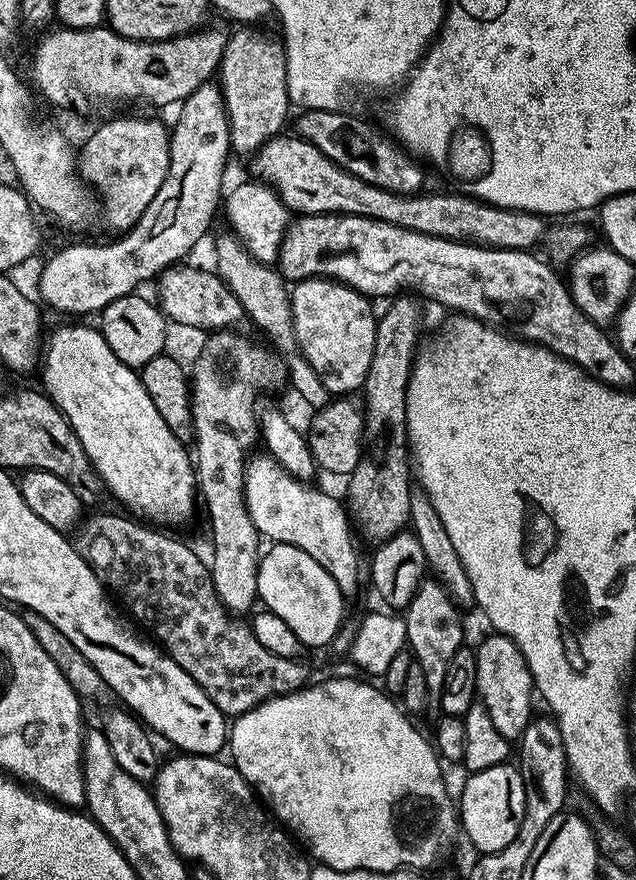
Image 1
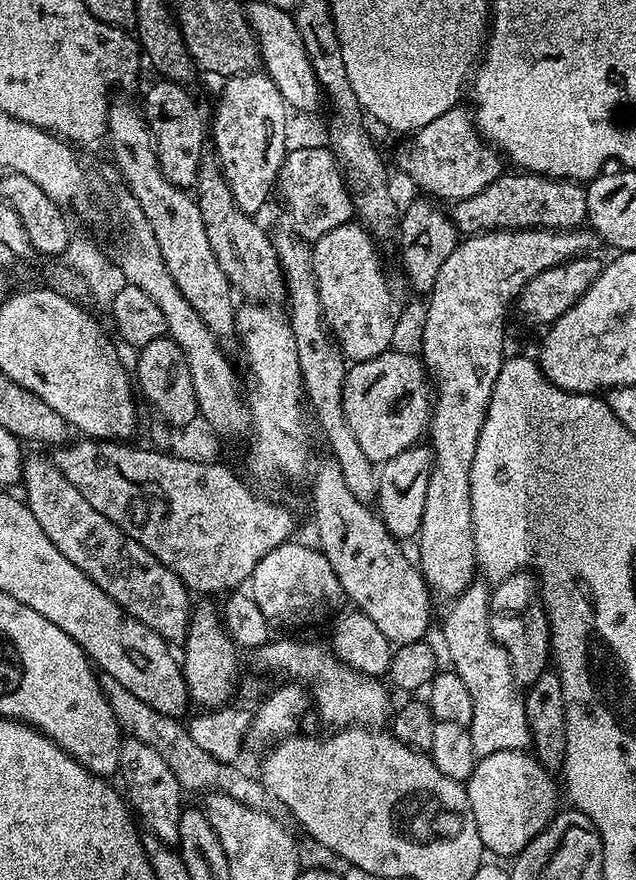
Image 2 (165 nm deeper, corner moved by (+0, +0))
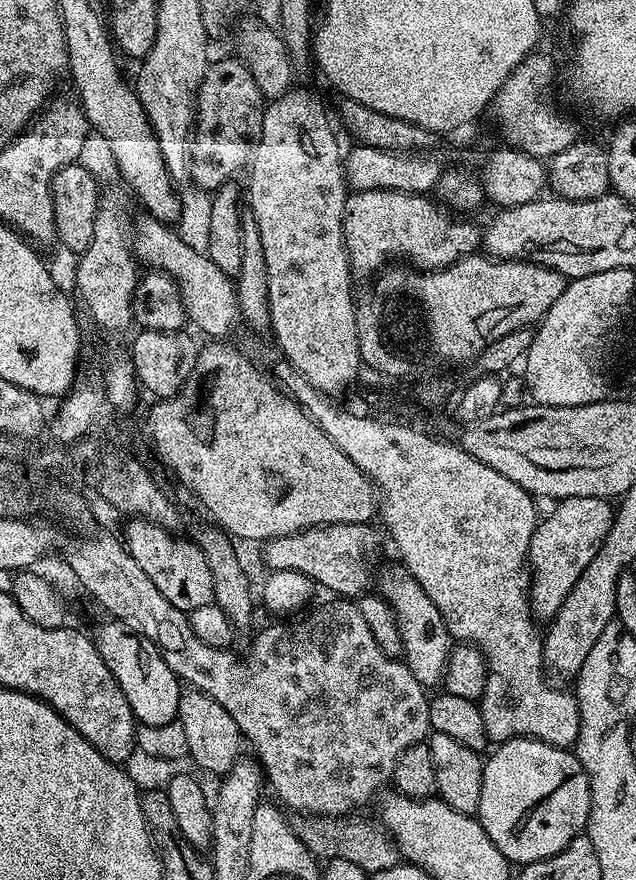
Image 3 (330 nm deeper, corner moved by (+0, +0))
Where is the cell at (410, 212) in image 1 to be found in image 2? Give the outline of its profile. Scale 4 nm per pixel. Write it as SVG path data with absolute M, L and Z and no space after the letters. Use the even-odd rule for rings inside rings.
M523 170L517 176L502 174L474 198L457 200L450 215L457 233L465 237L478 232L502 232L506 228L549 228L552 232L569 232L587 221L587 187L575 180L556 180L553 176L535 176Z

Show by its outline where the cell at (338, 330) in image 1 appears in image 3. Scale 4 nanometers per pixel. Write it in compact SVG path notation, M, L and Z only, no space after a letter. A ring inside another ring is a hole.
M398 190L353 191L344 207L344 248L348 252L349 265L357 277L371 277L379 273L385 265L395 261L392 260L395 256L401 256L404 259L401 261L411 262L420 270L448 268L454 262L473 255L481 247L481 225L471 224L468 220L471 219L449 212L428 194Z

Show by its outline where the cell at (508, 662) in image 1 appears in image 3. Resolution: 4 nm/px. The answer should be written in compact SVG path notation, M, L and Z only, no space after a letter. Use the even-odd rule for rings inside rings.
M575 496L559 501L548 517L537 523L532 535L532 545L528 551L530 568L534 575L530 580L530 599L532 611L540 622L551 622L562 602L566 602L566 594L574 590L574 582L582 578L582 570L590 566L594 554L604 544L606 534L610 534L610 526L614 508L602 496Z

